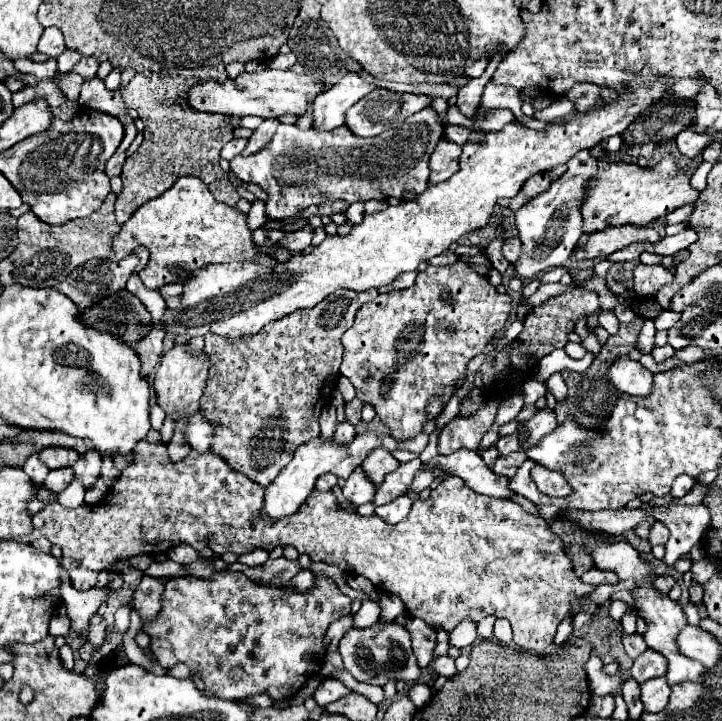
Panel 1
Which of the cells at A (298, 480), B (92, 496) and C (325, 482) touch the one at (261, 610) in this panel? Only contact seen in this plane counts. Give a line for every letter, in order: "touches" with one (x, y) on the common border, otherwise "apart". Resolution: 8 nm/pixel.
A: apart
B: apart
C: apart

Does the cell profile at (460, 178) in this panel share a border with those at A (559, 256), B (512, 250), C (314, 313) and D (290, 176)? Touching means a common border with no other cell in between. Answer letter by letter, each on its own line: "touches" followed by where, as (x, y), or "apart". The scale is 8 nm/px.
A: touches (577, 154)
B: apart
C: touches (287, 314)
D: touches (422, 191)

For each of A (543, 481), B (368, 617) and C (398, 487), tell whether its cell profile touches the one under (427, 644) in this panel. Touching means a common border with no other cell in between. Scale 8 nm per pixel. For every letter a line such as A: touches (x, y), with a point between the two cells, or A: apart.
A: apart
B: apart
C: apart

